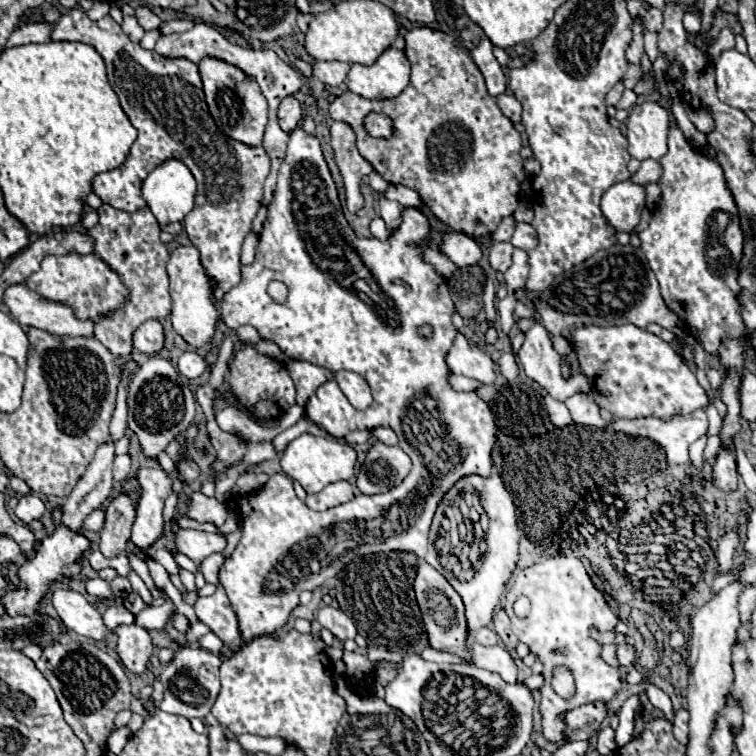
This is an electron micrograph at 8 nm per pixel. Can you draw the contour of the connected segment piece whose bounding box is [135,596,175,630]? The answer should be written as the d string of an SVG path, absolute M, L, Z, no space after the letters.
M165 596L165 601L161 606L148 606L139 614L135 615L135 624L148 629L163 629L168 621L170 613L175 609L172 600Z

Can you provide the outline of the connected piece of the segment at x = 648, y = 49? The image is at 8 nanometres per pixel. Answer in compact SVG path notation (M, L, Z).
M645 31L645 53L649 55L649 59L651 61L655 61L655 57L657 57L657 35L655 33L649 33L649 31Z

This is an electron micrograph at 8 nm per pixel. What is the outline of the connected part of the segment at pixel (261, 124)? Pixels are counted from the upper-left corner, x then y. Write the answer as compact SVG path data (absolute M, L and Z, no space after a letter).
M203 57L199 61L199 75L203 81L203 91L205 91L205 101L209 105L209 113L213 115L217 127L231 139L237 139L245 145L253 145L253 147L261 145L269 107L257 81L245 71L241 71L239 67L217 57Z

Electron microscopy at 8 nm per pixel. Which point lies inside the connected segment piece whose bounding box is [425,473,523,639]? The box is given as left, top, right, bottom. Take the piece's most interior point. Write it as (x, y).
(481, 591)

